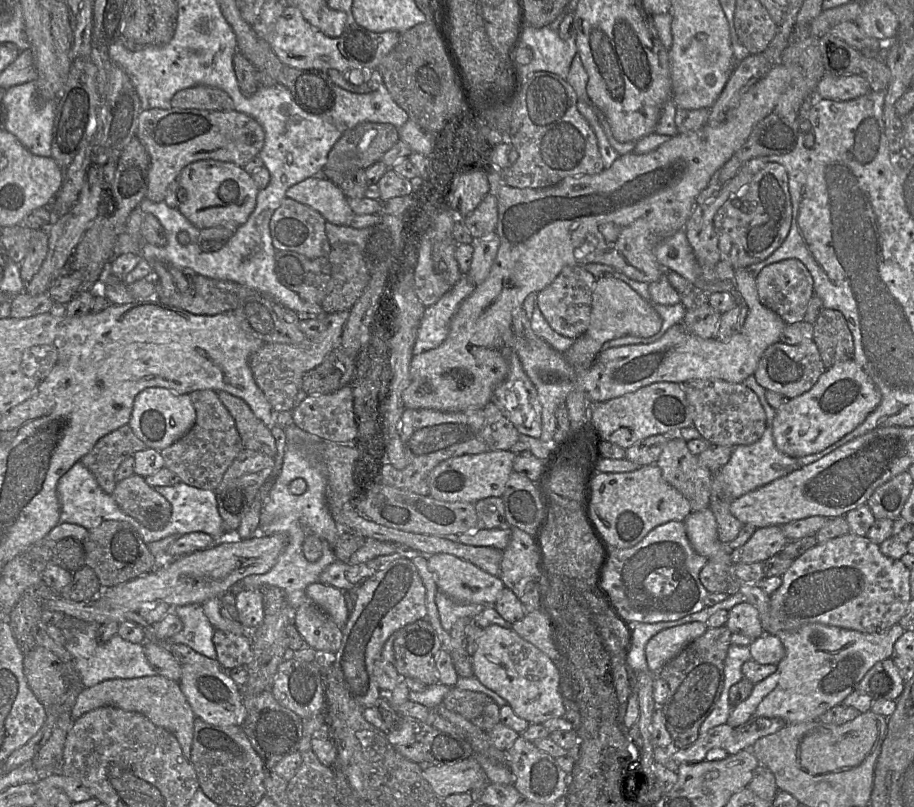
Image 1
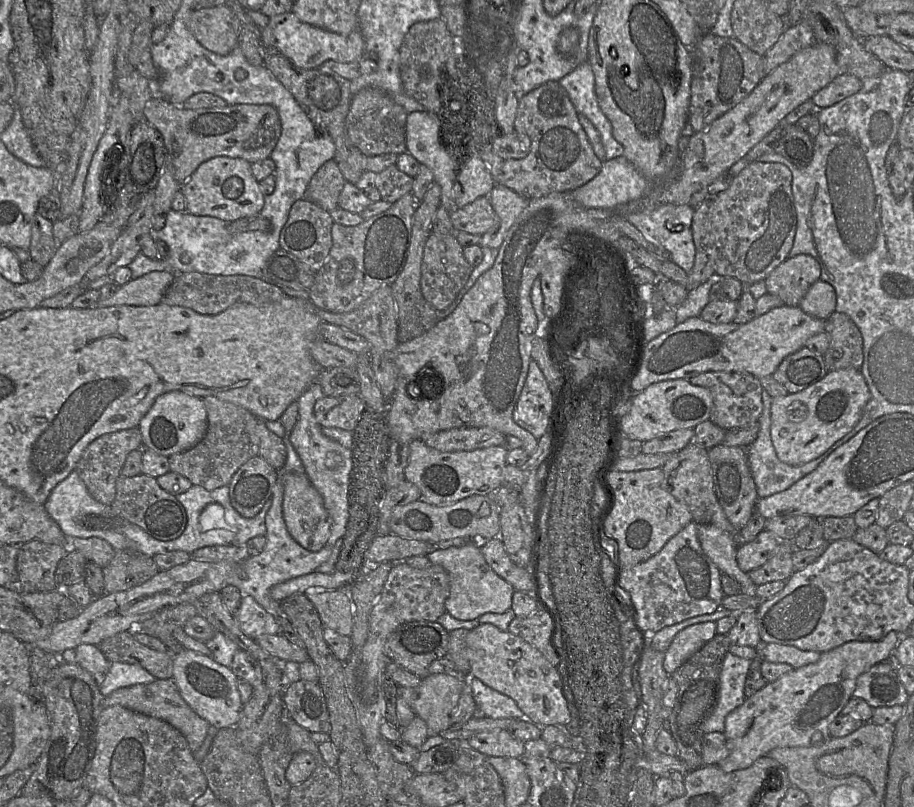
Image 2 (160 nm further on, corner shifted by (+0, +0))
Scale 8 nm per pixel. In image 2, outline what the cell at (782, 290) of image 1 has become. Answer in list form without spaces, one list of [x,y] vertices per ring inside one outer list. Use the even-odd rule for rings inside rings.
[[[798,254],[788,257],[764,280],[767,293],[777,296],[787,306],[798,306],[810,286],[820,279],[820,264],[810,255]]]

